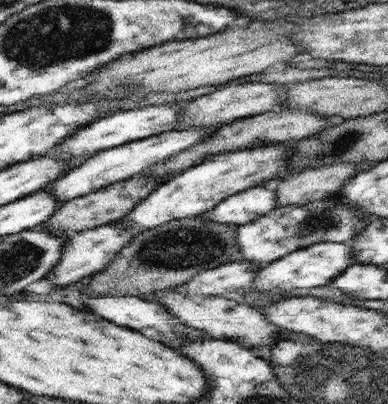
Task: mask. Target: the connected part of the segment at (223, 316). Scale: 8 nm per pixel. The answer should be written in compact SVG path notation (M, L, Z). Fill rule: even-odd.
M185 284L154 293L161 297L161 304L165 305L165 308L168 308L183 324L199 329L209 337L237 342L251 349L252 346L273 342L273 337L280 331L279 327L250 305L236 303L218 294L187 294Z

